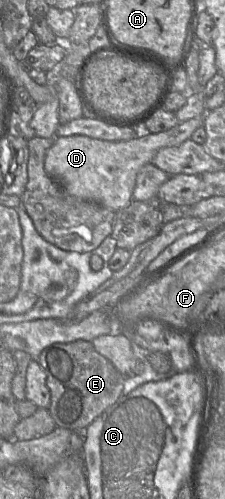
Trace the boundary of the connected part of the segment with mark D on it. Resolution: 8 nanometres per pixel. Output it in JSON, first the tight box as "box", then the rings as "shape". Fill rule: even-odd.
{"box":[44,116,204,212],"shape":[[[198,116],[159,133],[141,131],[139,137],[127,141],[106,141],[85,135],[59,137],[46,153],[44,168],[71,196],[118,212],[133,200],[139,170],[151,163],[160,149],[182,144],[201,126],[204,126],[204,117]]]}

